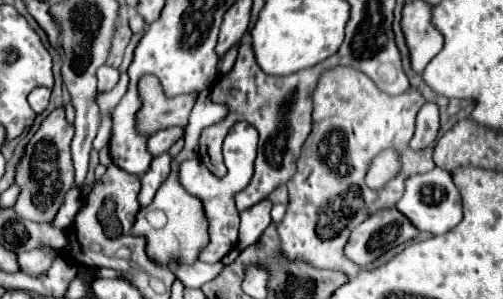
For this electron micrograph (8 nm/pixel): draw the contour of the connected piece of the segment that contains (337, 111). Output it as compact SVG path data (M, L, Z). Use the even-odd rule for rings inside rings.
M333 67L321 73L317 87L313 91L313 129L309 139L303 145L303 155L297 161L297 173L287 181L289 189L289 205L283 221L277 225L279 233L279 251L289 261L305 261L317 269L331 269L331 271L345 271L345 275L353 277L357 273L357 265L351 261L345 261L341 257L341 249L351 233L353 227L357 227L361 221L365 221L375 211L391 209L395 201L401 199L401 193L405 189L405 179L415 173L425 173L435 167L431 149L425 153L417 153L409 149L409 139L415 131L415 115L417 109L425 103L421 93L417 93L413 87L405 91L403 95L389 95L381 91L365 73L353 69L353 67ZM395 149L399 151L401 169L399 173L387 181L381 189L371 189L365 185L365 173L381 151Z

